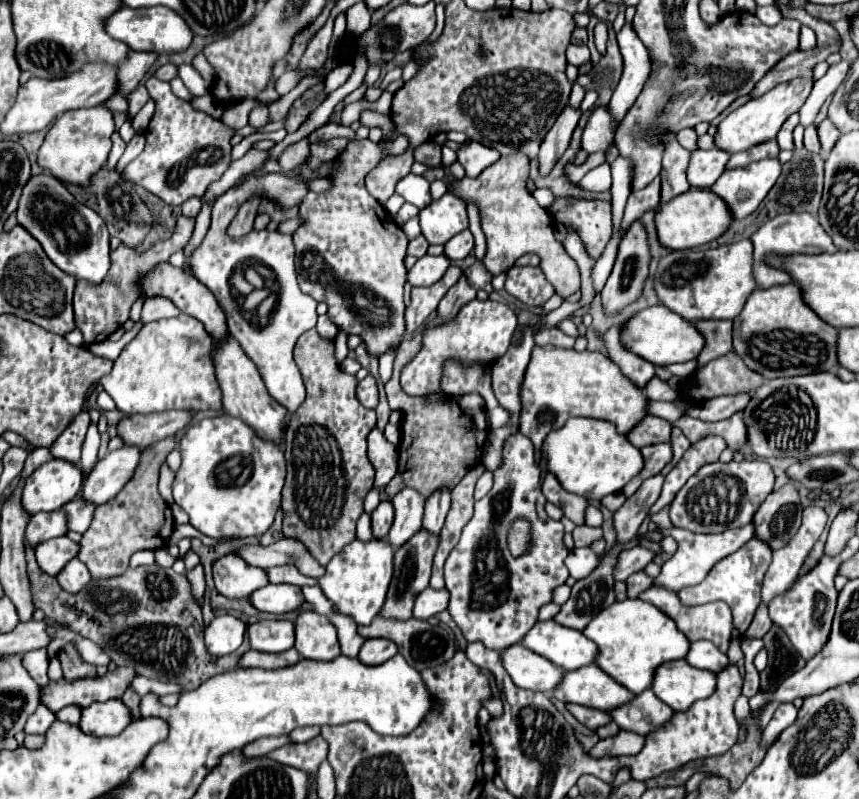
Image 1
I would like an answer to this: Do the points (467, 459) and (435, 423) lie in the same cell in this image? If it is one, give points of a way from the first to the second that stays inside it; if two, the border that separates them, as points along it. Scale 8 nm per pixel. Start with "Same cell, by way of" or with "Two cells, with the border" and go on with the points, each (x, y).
Same cell, by way of (447, 438)

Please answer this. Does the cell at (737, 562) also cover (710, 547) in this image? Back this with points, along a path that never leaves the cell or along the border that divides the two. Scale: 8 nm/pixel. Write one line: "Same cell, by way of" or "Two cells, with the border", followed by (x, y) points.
Two cells, with the border (677, 592), (702, 583), (718, 561), (721, 561), (728, 555), (732, 555), (742, 545), (748, 543), (750, 539), (755, 538)

